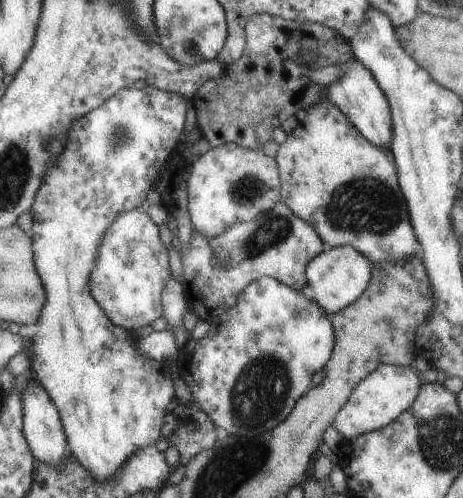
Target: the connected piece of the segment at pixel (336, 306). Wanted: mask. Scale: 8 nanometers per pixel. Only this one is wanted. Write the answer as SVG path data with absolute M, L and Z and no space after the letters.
M339 246L323 250L306 267L306 291L329 316L350 306L366 290L373 271L373 262L351 246Z

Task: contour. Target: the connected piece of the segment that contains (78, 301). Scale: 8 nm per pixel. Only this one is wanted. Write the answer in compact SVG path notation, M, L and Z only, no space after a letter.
M148 84L142 89L126 87L114 93L110 98L107 98L104 104L93 108L89 113L82 115L79 119L73 120L64 140L66 147L57 157L49 158L47 162L47 172L40 188L38 188L35 194L30 208L31 215L33 216L30 233L33 242L34 262L45 290L44 306L42 306L41 314L36 324L34 324L37 326L36 334L33 336L33 341L28 350L30 354L30 372L32 373L33 380L46 389L54 406L60 413L68 450L71 456L93 476L93 481L109 482L109 480L115 477L117 472L125 466L125 462L128 461L138 449L150 443L156 444L156 442L162 438L161 426L164 424L168 406L175 396L173 378L160 364L148 360L146 356L138 352L138 349L133 345L134 342L138 340L136 334L116 326L108 318L99 302L91 295L89 278L91 272L95 269L95 262L98 258L98 247L100 246L100 241L106 229L122 211L139 208L142 201L146 200L145 198L148 196L148 192L155 188L155 182L161 172L161 166L164 164L166 157L169 157L172 152L174 152L175 146L179 141L179 136L182 134L182 131L184 131L187 110L186 104L188 101L186 97L178 93L163 91Z

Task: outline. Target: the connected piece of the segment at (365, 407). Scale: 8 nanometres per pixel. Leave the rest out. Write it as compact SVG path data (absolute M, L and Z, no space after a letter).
M382 363L354 387L354 392L342 410L338 411L333 424L342 438L348 440L384 428L413 404L421 386L422 383L414 365L403 367L402 365Z

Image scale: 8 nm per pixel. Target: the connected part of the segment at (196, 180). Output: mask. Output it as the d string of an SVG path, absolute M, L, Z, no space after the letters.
M236 143L212 147L194 158L188 173L187 207L193 230L208 238L219 235L235 222L254 220L280 203L281 186L276 159L260 149L249 149Z

